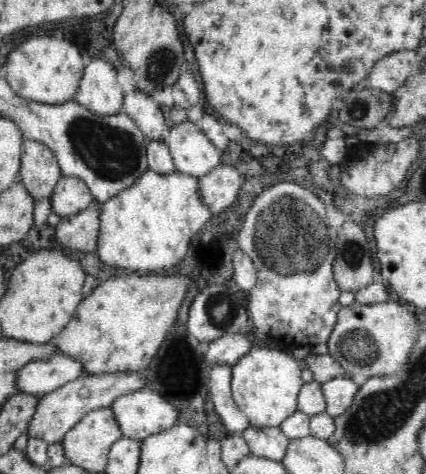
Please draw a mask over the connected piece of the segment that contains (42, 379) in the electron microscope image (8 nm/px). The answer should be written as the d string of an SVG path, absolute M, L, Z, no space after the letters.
M53 353L27 362L17 373L16 389L41 397L82 376L82 366L64 354Z

